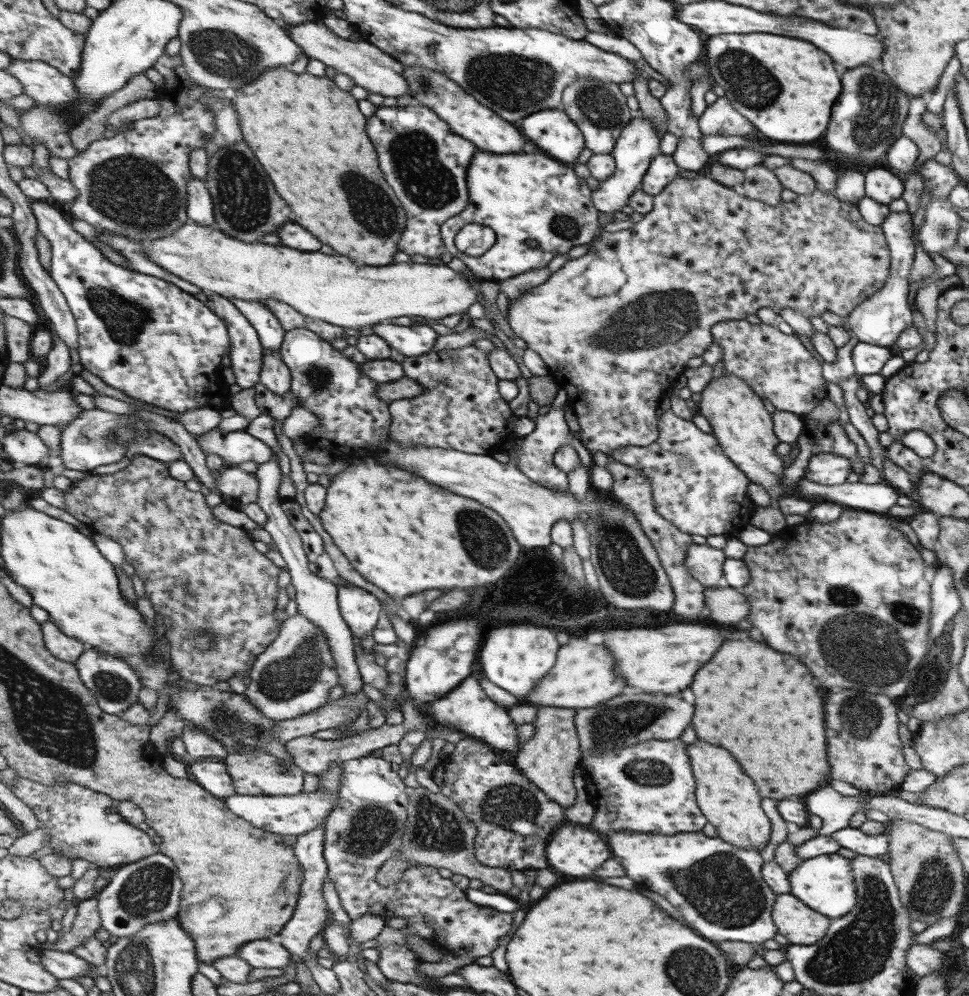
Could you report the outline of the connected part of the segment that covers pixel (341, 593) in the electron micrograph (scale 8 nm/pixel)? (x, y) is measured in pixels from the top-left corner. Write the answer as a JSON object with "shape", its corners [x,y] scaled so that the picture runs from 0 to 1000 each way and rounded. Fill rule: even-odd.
{"shape":[[[359,586],[349,589],[349,602],[352,616],[365,639],[375,641],[387,635],[396,615],[389,598],[370,588]]]}

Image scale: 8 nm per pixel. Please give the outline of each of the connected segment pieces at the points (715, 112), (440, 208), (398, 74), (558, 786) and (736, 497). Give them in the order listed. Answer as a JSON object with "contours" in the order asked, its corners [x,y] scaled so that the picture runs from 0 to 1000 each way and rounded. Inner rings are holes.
{"contours":[[[[747,96],[740,97],[736,104],[728,107],[720,117],[719,126],[725,138],[736,136],[767,138],[779,133],[779,129],[754,108]]],[[[428,102],[420,106],[391,107],[389,114],[380,120],[380,133],[389,147],[393,171],[421,214],[421,228],[412,249],[421,256],[454,259],[461,253],[453,236],[455,227],[483,208],[484,167],[493,148],[470,135],[466,127],[446,108]]],[[[321,20],[310,25],[297,25],[297,33],[299,37],[314,50],[320,58],[330,60],[337,65],[338,68],[345,68],[348,73],[358,74],[366,79],[368,85],[378,89],[381,93],[393,93],[395,96],[418,96],[418,94],[425,97],[425,90],[422,88],[422,83],[417,77],[417,68],[413,60],[406,58],[406,55],[397,52],[393,47],[387,46],[385,43],[375,41],[362,41],[358,38],[352,38],[346,34],[333,20]]],[[[559,709],[550,727],[554,739],[540,747],[533,757],[531,768],[538,775],[561,793],[567,801],[574,803],[583,812],[591,809],[596,800],[591,779],[593,771],[600,769],[601,753],[594,729],[596,712]]],[[[686,413],[681,418],[681,438],[669,449],[638,450],[631,455],[631,461],[645,465],[664,473],[672,480],[676,512],[699,532],[707,536],[721,538],[747,537],[752,538],[771,526],[779,506],[772,499],[772,480],[746,456],[742,445],[735,436],[728,436],[712,422],[704,421],[692,413]]]]}

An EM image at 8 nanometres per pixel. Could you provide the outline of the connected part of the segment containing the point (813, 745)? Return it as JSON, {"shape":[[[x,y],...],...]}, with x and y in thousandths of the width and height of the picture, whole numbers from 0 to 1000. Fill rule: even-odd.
{"shape":[[[748,643],[744,653],[719,673],[715,689],[719,721],[715,731],[719,741],[744,749],[761,761],[767,775],[779,785],[785,801],[806,803],[812,799],[833,797],[850,790],[858,783],[851,761],[851,737],[849,737],[849,705],[839,689],[835,673],[814,657],[804,657],[777,643]]]}

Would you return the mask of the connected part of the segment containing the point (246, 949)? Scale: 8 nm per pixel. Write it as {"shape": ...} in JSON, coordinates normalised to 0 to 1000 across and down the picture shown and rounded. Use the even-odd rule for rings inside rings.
{"shape":[[[266,944],[249,950],[246,958],[263,972],[292,972],[300,968],[300,958],[290,947]]]}

